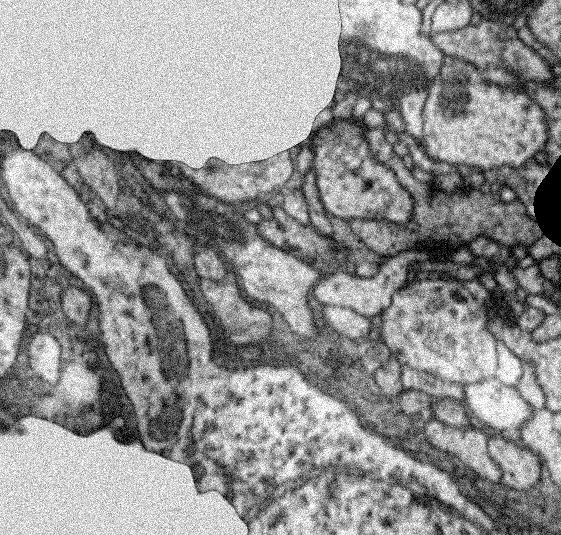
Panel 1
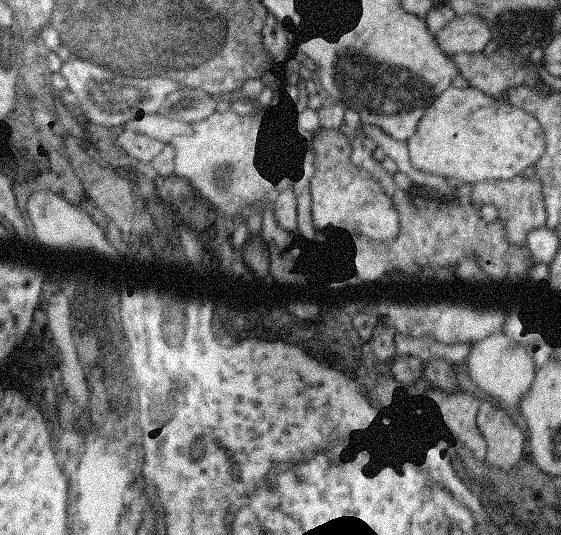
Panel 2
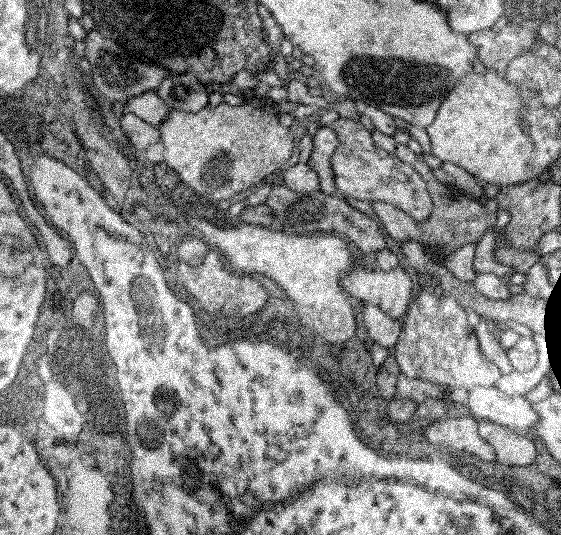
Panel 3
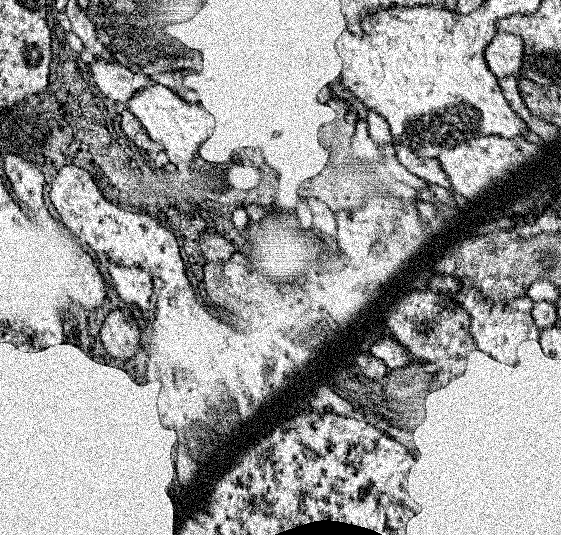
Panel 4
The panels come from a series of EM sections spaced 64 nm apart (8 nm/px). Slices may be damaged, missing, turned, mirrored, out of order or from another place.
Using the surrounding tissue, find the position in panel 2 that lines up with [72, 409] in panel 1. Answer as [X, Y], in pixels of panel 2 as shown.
[79, 380]

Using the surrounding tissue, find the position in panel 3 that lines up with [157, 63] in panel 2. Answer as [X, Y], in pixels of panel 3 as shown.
[161, 48]

